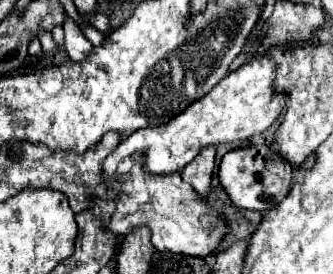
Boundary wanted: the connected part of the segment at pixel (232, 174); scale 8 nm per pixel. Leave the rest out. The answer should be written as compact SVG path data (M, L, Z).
M265 146L265 148L241 148L227 152L221 160L219 166L219 182L231 202L237 208L247 208L247 210L271 210L275 208L289 192L291 184L291 164L287 164L275 150L275 146Z

